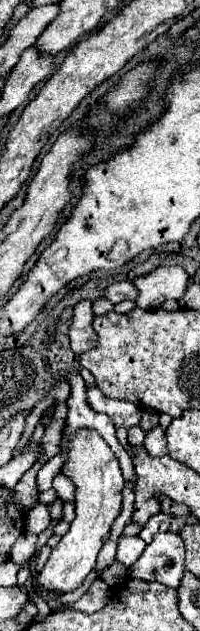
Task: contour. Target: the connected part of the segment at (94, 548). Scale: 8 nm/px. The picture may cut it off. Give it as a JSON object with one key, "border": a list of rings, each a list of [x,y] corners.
{"border":[[[66,422],[62,424],[62,440],[60,450],[66,452],[66,462],[62,464],[62,474],[70,478],[76,486],[74,504],[76,504],[76,518],[70,524],[70,530],[62,536],[60,544],[52,550],[42,574],[40,584],[50,590],[56,588],[62,594],[76,590],[82,586],[84,578],[96,564],[96,556],[104,544],[104,536],[108,534],[112,522],[120,514],[122,504],[122,488],[124,478],[118,466],[118,458],[104,442],[104,438],[92,428],[80,428],[74,432],[72,438],[66,438]]]}

